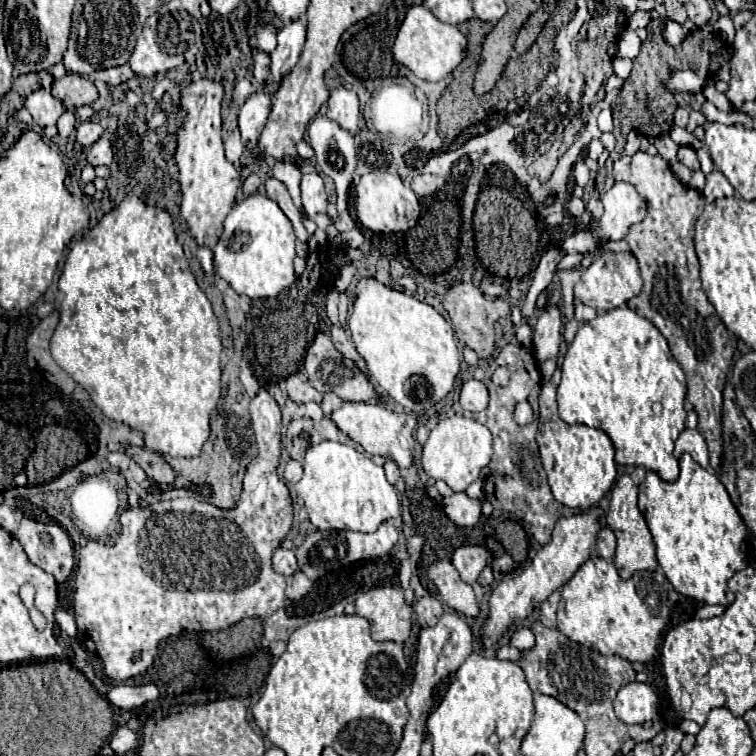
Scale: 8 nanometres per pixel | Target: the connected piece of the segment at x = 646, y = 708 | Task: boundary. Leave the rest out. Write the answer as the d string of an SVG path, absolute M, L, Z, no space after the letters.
M632 681L618 691L614 711L626 725L642 725L658 719L658 697L648 683Z

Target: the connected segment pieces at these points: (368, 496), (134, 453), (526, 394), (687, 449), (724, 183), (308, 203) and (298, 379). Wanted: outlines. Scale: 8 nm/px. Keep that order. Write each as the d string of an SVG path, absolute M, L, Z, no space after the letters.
M322 441L306 451L304 477L296 483L296 493L304 501L310 523L320 531L350 529L374 533L380 523L400 515L396 489L386 481L384 469L354 447L336 441Z
M126 447L126 455L130 459L134 459L148 475L148 479L152 479L158 485L166 485L170 487L176 479L176 473L172 471L172 467L166 463L166 459L154 451L148 451L144 447Z
M518 349L518 365L508 365L512 371L512 379L506 387L494 385L490 379L484 379L488 391L490 391L490 403L482 413L474 413L474 417L484 423L492 437L494 437L494 455L488 463L490 475L484 479L484 497L492 503L494 509L506 511L516 515L524 525L528 523L528 529L532 537L546 545L550 541L550 533L554 529L554 523L564 515L574 515L578 511L564 507L562 503L556 503L556 499L550 493L546 471L542 469L540 457L538 457L538 445L536 445L536 431L538 431L538 419L536 423L530 423L526 427L520 427L514 421L514 407L518 401L528 399L534 407L534 413L538 413L538 393L540 393L540 375L536 361L530 351Z
M684 429L678 439L676 439L676 449L674 455L680 457L682 453L690 453L692 459L702 465L704 469L710 467L710 459L708 459L708 447L704 437L696 431L696 429Z
M714 169L712 173L706 175L706 187L704 187L702 195L704 195L706 203L712 203L718 197L732 197L734 195L734 187L730 185L730 181L718 169Z
M316 171L306 173L302 177L302 203L304 203L304 209L306 209L308 215L326 213L328 199L326 199L322 177Z
M298 371L294 375L290 375L286 381L286 391L288 391L288 397L296 403L322 403L322 393L316 391L310 381L308 381L308 375L304 371Z

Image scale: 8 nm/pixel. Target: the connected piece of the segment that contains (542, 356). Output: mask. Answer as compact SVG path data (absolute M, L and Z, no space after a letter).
M550 305L540 317L534 327L534 357L538 361L546 361L558 355L562 345L562 315L558 307Z

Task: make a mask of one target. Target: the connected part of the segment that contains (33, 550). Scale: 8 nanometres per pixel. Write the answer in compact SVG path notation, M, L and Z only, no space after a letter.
M22 517L16 539L22 543L34 565L52 573L58 583L68 579L75 559L72 539L64 527L58 523L40 523L30 517Z

